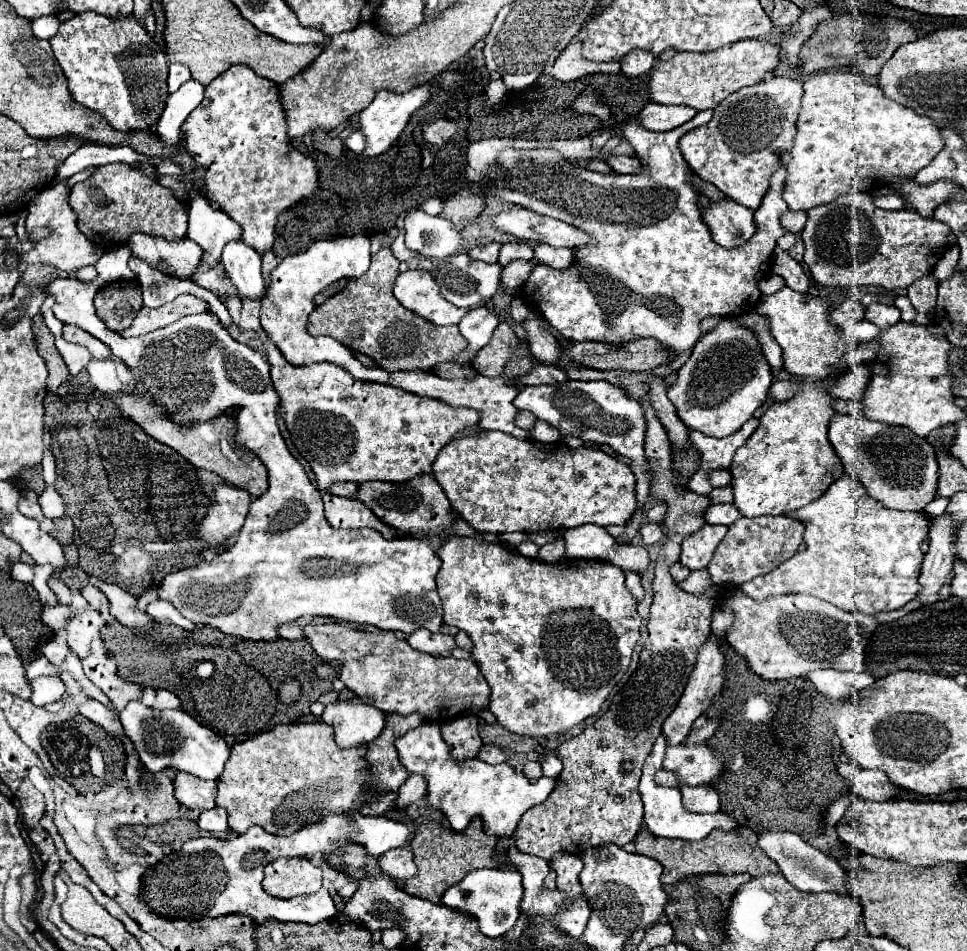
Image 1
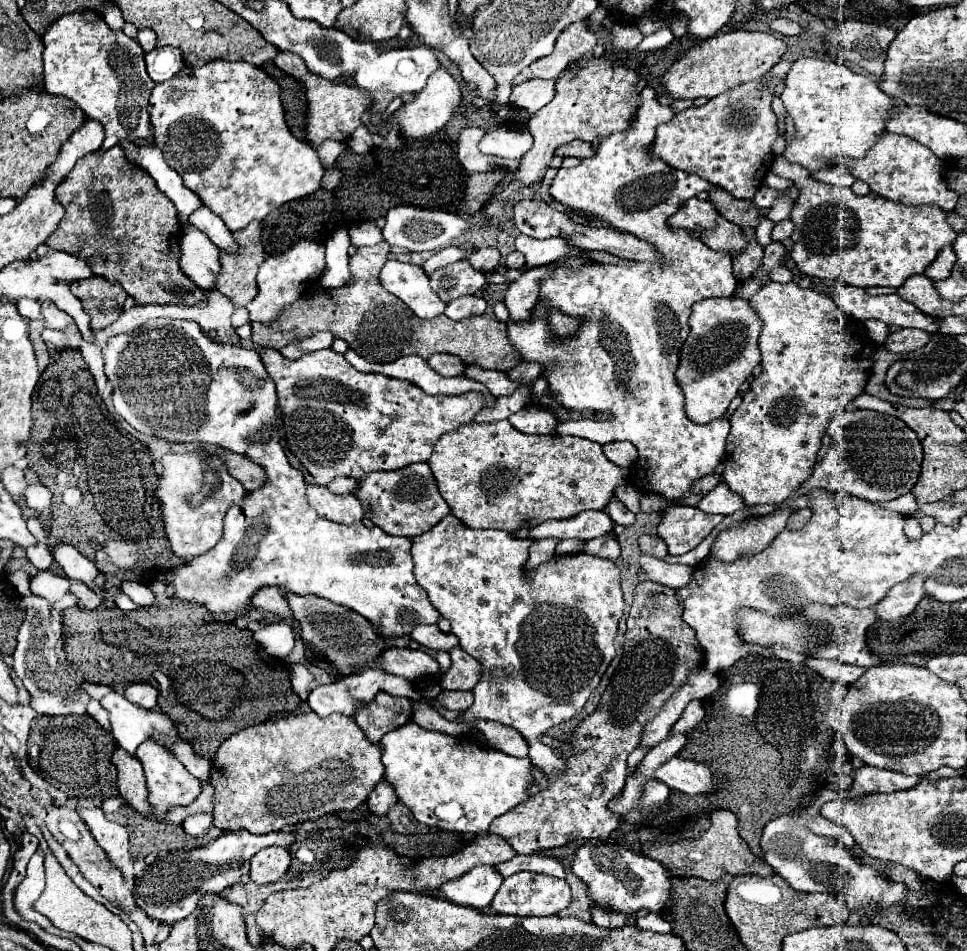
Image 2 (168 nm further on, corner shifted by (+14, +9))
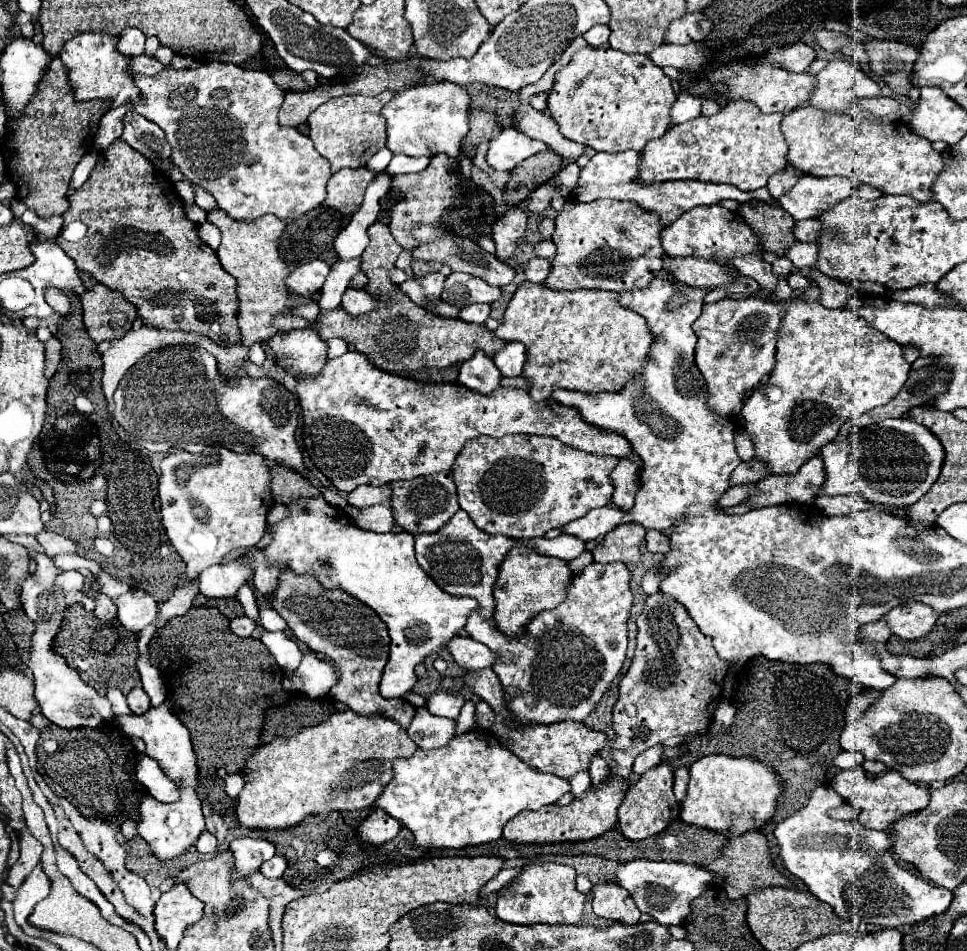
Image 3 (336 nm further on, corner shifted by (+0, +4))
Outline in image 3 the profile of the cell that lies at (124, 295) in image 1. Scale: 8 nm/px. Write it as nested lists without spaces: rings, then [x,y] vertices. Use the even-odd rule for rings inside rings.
[[[95,284],[87,290],[81,296],[81,304],[87,334],[97,344],[103,340],[113,342],[123,338],[137,318],[135,306],[123,300],[119,292],[109,290],[103,284]]]

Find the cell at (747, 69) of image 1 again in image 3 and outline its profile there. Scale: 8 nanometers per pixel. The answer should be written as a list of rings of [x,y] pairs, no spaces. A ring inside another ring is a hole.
[[[797,42],[793,46],[785,46],[785,48],[773,48],[765,56],[761,56],[759,60],[765,60],[767,64],[785,68],[789,72],[807,72],[807,68],[815,60],[815,56],[817,54],[811,46]]]

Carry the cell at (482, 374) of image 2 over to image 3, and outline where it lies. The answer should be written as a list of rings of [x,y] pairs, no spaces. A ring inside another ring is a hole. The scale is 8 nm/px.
[[[479,350],[479,352],[475,352],[475,356],[471,360],[461,364],[457,380],[463,386],[467,386],[469,390],[489,394],[495,388],[499,388],[501,372],[493,364],[493,360],[483,350]]]

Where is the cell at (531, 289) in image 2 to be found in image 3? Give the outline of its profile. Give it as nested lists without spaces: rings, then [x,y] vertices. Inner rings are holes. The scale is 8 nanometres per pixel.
[[[595,200],[567,202],[555,218],[551,240],[557,246],[553,270],[545,286],[555,290],[613,290],[627,292],[647,288],[647,284],[663,270],[661,222],[655,212],[639,208],[635,202]]]

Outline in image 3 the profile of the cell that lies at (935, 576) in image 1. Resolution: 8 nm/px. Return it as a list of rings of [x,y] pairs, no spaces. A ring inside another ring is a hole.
[[[909,602],[893,608],[885,614],[885,622],[891,632],[901,640],[917,640],[923,638],[935,624],[937,612],[923,602]]]

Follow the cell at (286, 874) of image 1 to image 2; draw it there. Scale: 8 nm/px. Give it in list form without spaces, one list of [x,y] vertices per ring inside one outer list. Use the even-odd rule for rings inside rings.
[[[267,847],[251,857],[249,877],[257,885],[279,881],[291,867],[291,853],[287,847]]]

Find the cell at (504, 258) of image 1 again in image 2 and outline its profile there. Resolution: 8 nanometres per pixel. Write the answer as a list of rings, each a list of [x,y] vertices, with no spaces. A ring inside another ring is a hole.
[[[483,247],[481,251],[475,251],[467,257],[467,261],[477,267],[479,271],[489,271],[489,269],[495,269],[499,265],[499,259],[501,259],[501,253],[497,247]]]

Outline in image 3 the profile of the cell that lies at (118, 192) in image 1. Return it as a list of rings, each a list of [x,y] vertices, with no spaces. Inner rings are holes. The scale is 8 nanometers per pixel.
[[[119,138],[101,150],[89,180],[69,196],[69,208],[63,220],[63,228],[57,236],[63,252],[75,260],[79,270],[89,272],[99,284],[103,284],[103,276],[111,280],[113,286],[107,288],[121,292],[123,298],[137,308],[137,316],[145,326],[197,332],[223,346],[241,342],[237,324],[237,280],[221,268],[215,250],[197,236],[197,224],[187,220],[169,176],[161,174],[125,140]]]

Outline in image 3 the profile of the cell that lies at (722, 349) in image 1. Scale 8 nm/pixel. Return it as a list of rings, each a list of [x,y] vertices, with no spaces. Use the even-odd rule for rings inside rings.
[[[723,298],[703,306],[703,314],[693,324],[697,334],[695,364],[705,376],[709,406],[717,414],[739,414],[743,392],[755,388],[775,368],[775,342],[783,314],[785,302],[767,302],[761,298]]]

